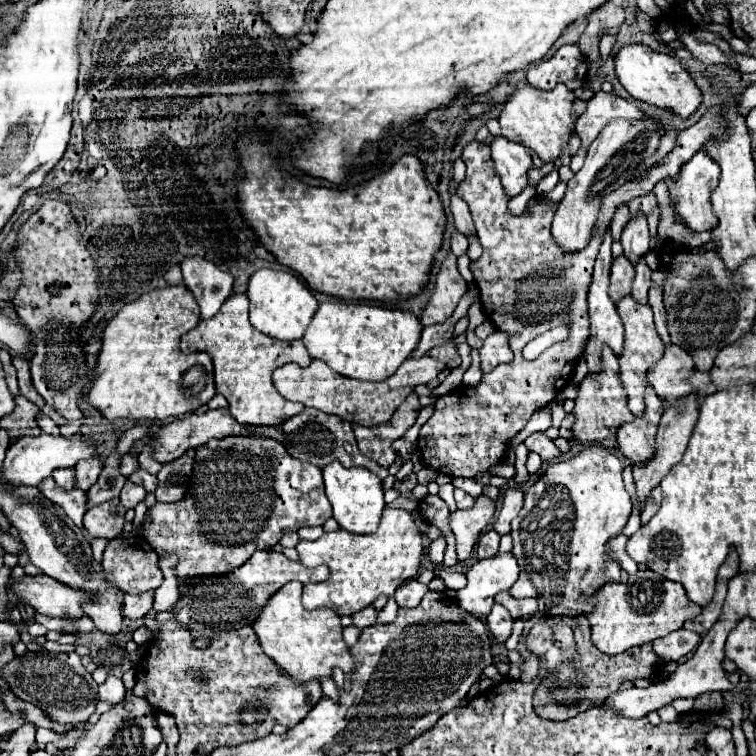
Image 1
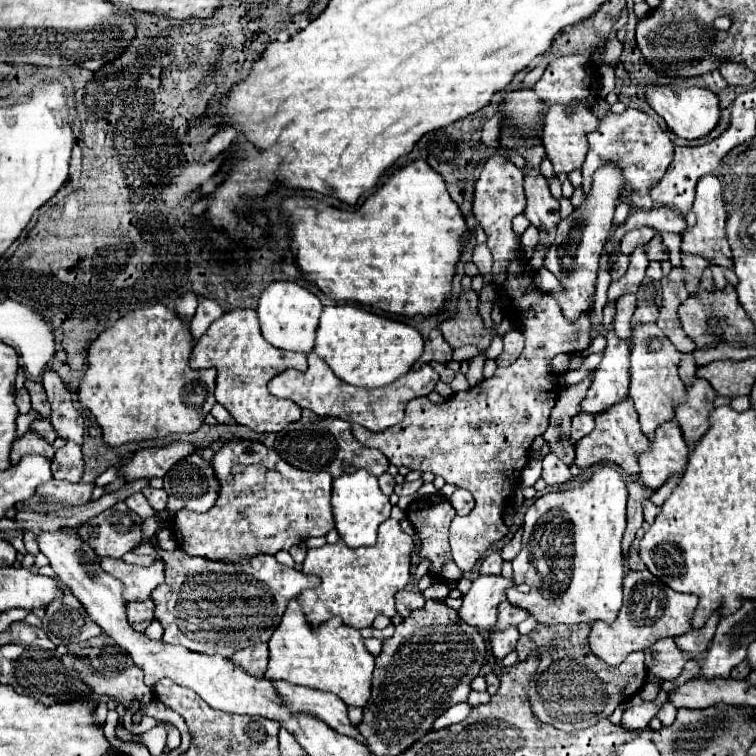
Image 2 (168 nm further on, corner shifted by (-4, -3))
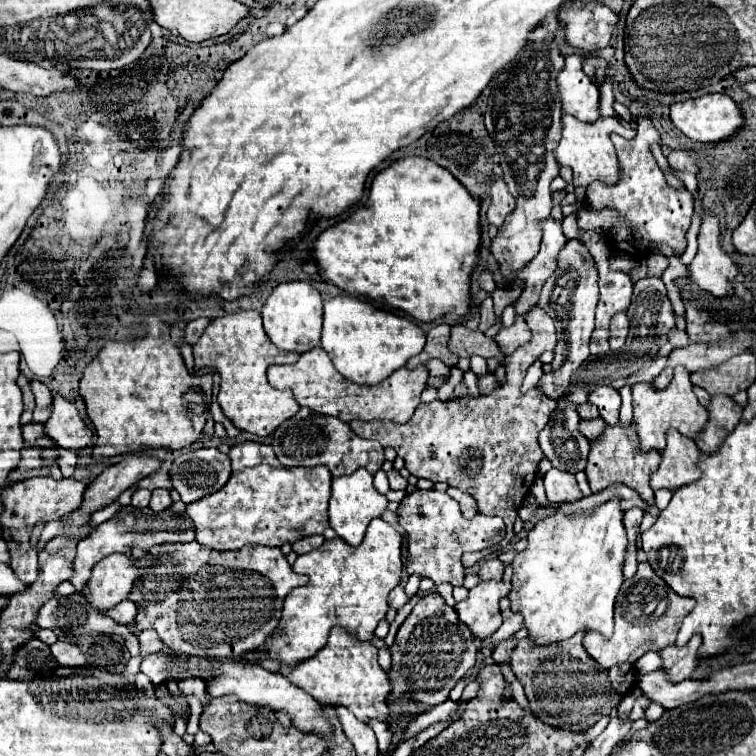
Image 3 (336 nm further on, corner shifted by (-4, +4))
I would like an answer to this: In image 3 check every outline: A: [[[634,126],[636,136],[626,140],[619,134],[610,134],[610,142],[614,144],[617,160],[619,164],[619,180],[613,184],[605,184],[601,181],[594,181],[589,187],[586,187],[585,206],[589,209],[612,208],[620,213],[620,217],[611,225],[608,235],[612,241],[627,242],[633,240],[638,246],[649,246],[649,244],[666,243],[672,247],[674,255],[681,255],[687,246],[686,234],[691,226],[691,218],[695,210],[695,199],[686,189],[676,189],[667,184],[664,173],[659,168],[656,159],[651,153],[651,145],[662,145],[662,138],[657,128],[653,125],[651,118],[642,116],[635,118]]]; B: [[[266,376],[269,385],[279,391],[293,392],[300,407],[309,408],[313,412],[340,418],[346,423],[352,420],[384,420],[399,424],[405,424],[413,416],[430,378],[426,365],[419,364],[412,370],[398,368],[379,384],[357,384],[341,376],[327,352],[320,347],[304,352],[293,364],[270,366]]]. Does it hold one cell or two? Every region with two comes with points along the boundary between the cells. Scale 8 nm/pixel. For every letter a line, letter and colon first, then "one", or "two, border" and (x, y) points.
A: one
B: one

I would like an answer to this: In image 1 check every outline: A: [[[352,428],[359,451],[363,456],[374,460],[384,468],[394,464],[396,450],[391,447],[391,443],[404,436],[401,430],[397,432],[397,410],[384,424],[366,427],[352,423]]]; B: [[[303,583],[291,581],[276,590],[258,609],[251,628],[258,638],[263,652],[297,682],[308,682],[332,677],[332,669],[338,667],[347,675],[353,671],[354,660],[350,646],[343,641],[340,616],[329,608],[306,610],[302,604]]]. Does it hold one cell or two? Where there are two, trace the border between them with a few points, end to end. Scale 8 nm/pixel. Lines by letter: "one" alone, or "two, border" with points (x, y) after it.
A: one
B: one

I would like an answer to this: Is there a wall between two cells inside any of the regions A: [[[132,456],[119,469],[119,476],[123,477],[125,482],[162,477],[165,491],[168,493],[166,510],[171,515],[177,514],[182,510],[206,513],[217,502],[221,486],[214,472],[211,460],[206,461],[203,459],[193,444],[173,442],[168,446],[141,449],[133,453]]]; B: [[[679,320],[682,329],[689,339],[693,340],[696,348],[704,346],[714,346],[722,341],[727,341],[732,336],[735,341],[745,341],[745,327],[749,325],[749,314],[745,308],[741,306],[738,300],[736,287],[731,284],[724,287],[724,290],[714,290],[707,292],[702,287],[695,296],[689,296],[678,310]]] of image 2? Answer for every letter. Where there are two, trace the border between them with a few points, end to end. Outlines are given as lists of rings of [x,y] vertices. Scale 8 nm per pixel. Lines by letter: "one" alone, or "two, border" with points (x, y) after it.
A: two, border (198, 451), (194, 451), (181, 458), (164, 477)
B: one

